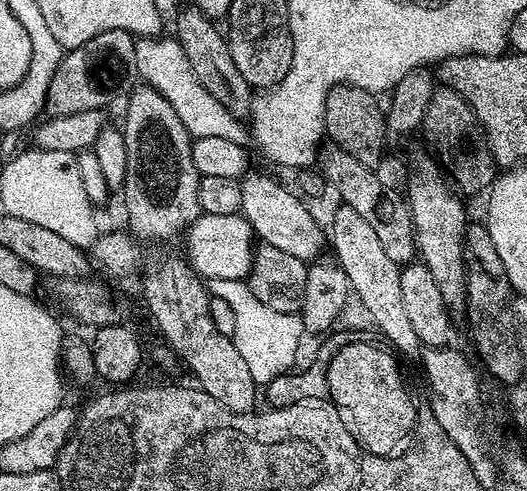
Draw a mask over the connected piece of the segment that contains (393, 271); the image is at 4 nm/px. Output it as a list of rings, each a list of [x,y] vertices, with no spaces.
[[[341,203],[334,215],[333,224],[326,228],[326,236],[330,241],[330,248],[332,244],[331,255],[346,274],[351,295],[360,299],[360,304],[364,307],[365,314],[372,319],[373,326],[397,348],[395,351],[401,357],[412,356],[416,351],[417,355],[422,345],[418,334],[414,334],[414,326],[402,303],[401,265],[386,258],[373,227],[357,210]]]

